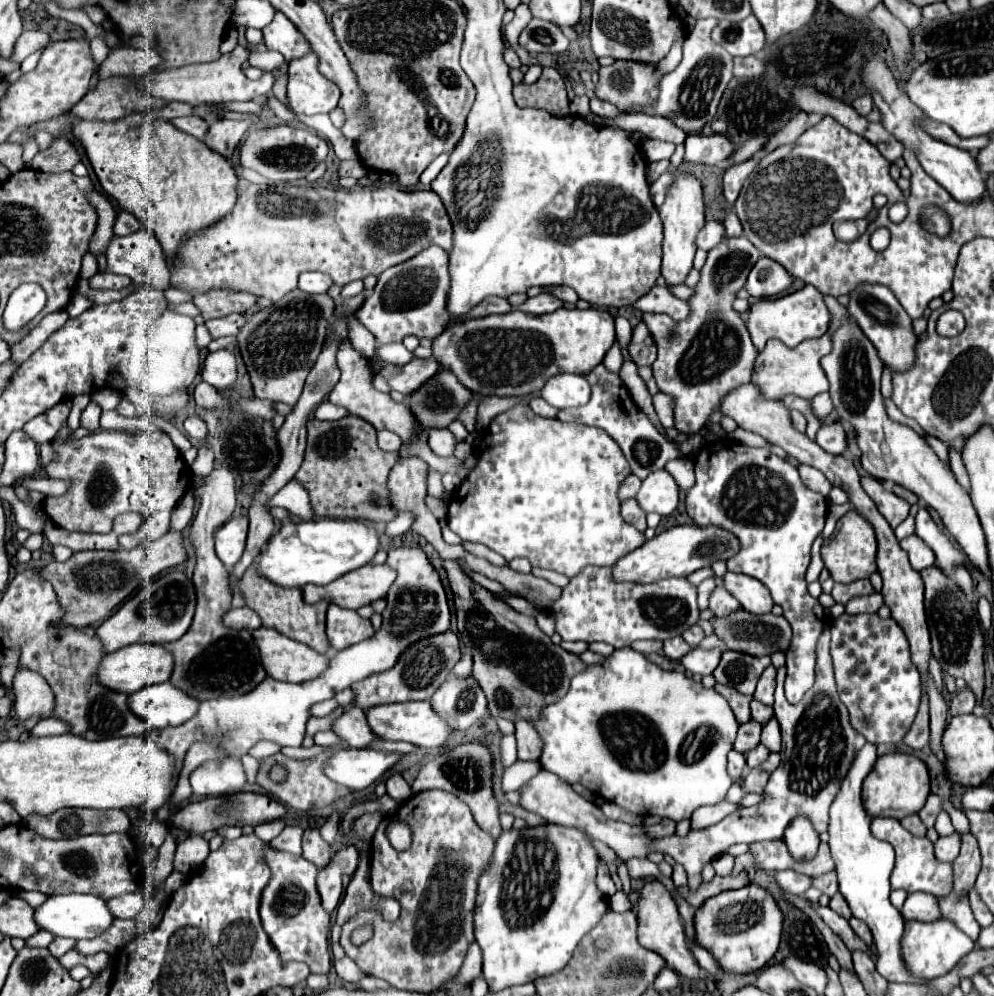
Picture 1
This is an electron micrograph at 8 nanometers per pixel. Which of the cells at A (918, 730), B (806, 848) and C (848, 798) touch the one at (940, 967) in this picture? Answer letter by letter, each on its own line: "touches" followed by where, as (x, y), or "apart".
A: apart
B: apart
C: touches (901, 957)

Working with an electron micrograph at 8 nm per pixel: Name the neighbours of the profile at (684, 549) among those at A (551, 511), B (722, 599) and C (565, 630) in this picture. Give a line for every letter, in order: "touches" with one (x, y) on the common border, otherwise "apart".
A: touches (627, 553)
B: apart
C: touches (641, 583)

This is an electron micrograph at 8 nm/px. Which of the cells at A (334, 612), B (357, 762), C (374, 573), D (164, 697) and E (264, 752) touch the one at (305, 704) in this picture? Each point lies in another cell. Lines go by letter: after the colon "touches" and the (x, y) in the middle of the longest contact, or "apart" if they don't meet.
A: touches (356, 643)
B: apart
C: touches (393, 581)
D: touches (178, 724)
E: touches (265, 740)

